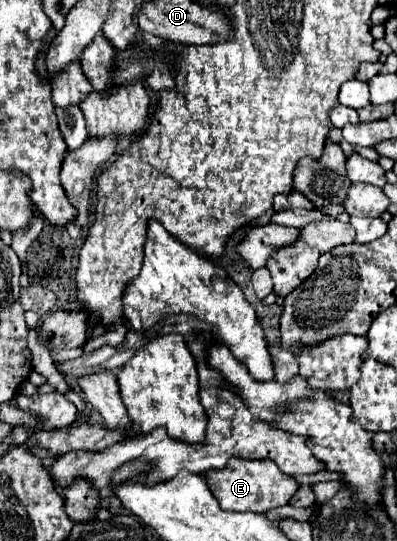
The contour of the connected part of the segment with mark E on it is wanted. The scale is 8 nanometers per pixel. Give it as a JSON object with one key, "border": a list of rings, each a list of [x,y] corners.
{"border":[[[230,458],[230,462],[222,470],[208,470],[204,472],[206,484],[212,490],[214,498],[218,500],[222,510],[236,510],[236,512],[256,512],[264,514],[266,510],[278,508],[288,504],[290,496],[298,488],[298,482],[278,470],[270,460],[244,460],[244,458]]]}

